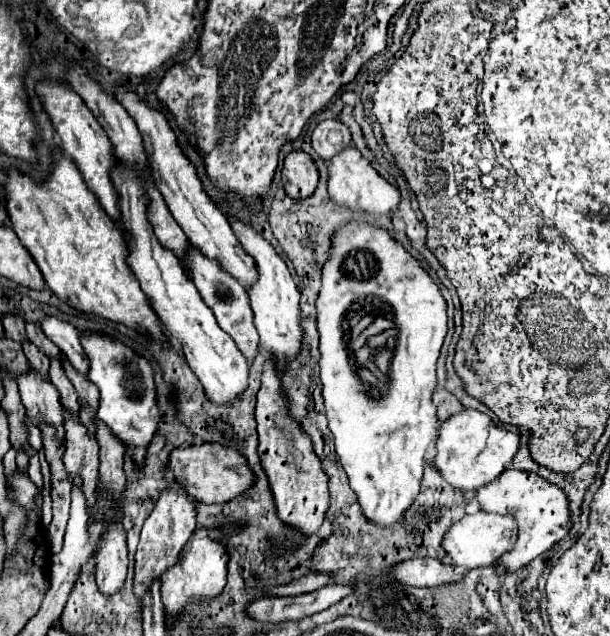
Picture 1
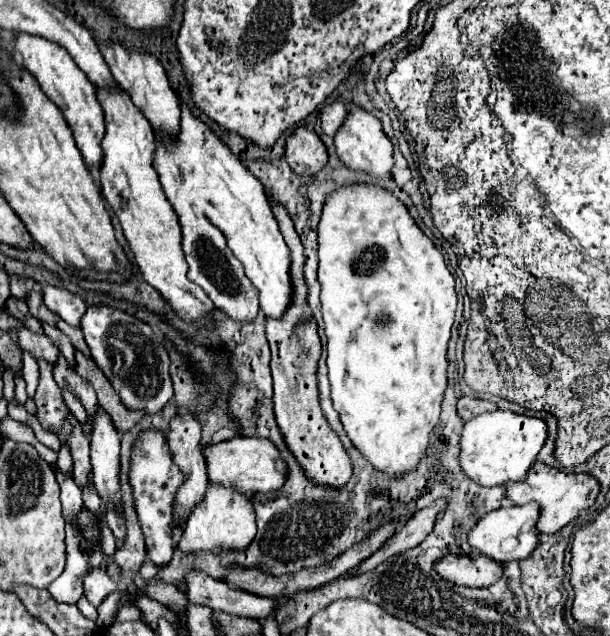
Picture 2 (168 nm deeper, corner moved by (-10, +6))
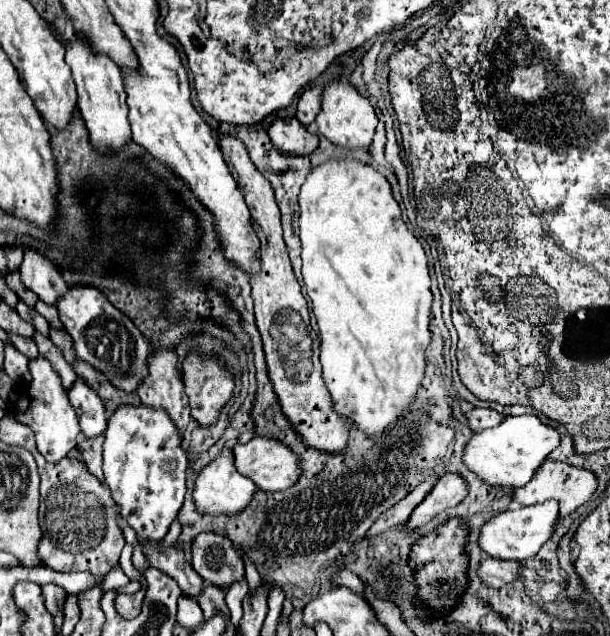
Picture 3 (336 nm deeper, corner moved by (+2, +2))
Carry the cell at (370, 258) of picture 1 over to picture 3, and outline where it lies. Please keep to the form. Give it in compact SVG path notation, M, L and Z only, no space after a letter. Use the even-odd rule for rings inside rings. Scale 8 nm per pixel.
M330 160L312 170L308 174L300 196L300 240L302 240L302 276L306 282L308 296L312 300L312 312L316 316L316 324L320 330L320 362L322 362L322 380L332 396L334 412L352 420L352 426L360 428L368 438L380 434L388 426L396 424L416 402L418 390L424 380L426 356L424 350L430 344L430 320L432 320L432 292L430 292L430 274L428 274L428 258L418 242L418 238L406 228L402 222L402 212L398 202L392 198L392 190L388 180L376 172L372 166L360 164L356 160Z

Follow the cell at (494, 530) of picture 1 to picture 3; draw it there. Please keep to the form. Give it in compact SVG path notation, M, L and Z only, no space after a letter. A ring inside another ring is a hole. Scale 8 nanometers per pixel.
M546 500L542 504L536 504L536 506L512 508L512 510L496 514L492 520L484 522L484 526L480 528L478 546L482 552L486 552L492 558L522 562L526 558L536 556L540 546L552 536L556 522L558 522L556 500Z

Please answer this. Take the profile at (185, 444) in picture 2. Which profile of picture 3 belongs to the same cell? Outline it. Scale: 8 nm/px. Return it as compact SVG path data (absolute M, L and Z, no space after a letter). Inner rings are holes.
M154 350L148 356L150 376L140 384L138 396L144 406L154 410L164 410L174 422L176 430L184 438L192 416L188 408L188 396L184 392L184 384L176 370L176 352L174 350Z

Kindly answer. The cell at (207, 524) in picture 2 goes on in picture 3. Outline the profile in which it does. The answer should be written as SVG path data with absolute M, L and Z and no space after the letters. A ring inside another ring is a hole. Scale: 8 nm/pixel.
M224 448L220 452L220 456L210 462L196 478L194 484L194 506L198 510L198 514L208 514L208 516L236 516L240 514L252 500L252 494L256 492L256 486L252 484L252 480L248 480L246 476L240 476L234 468L234 460L232 460L232 450Z

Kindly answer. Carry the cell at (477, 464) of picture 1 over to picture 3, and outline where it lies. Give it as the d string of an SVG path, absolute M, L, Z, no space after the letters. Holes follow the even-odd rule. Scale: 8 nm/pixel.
M506 416L498 426L472 434L472 438L464 446L462 462L486 486L518 488L530 482L536 468L548 458L558 442L558 432L552 426L542 424L538 416Z

